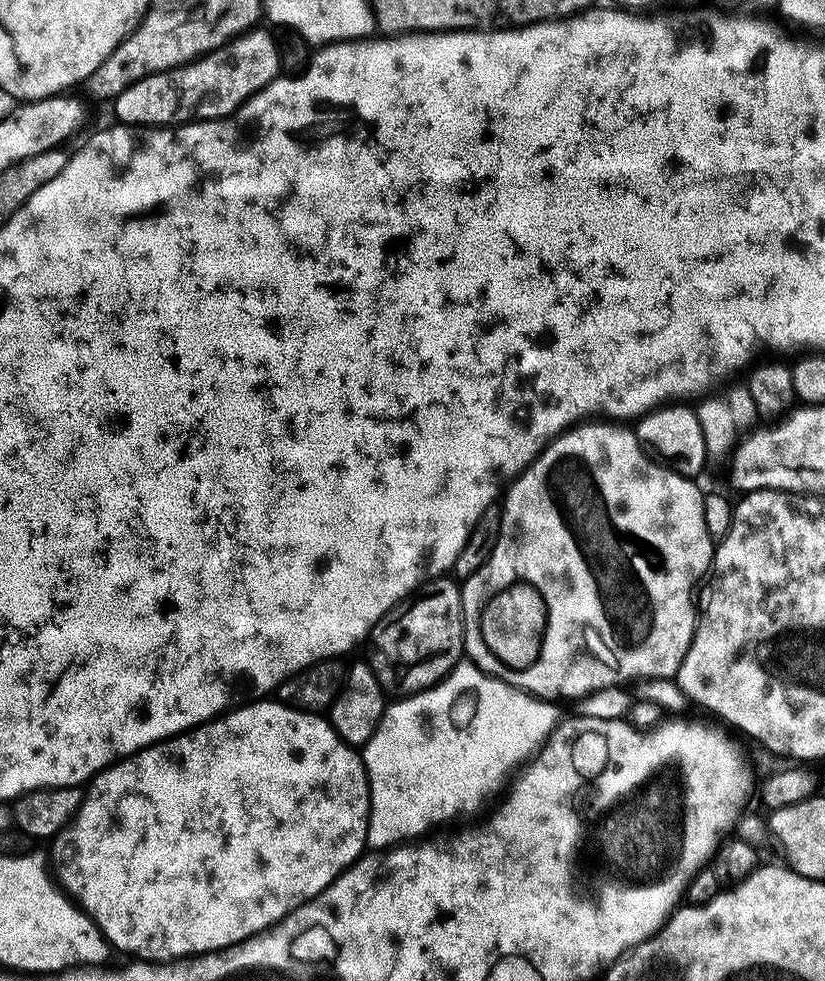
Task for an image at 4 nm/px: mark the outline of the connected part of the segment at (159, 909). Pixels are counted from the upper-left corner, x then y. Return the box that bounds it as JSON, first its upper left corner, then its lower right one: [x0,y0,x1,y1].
[50,698,370,962]

